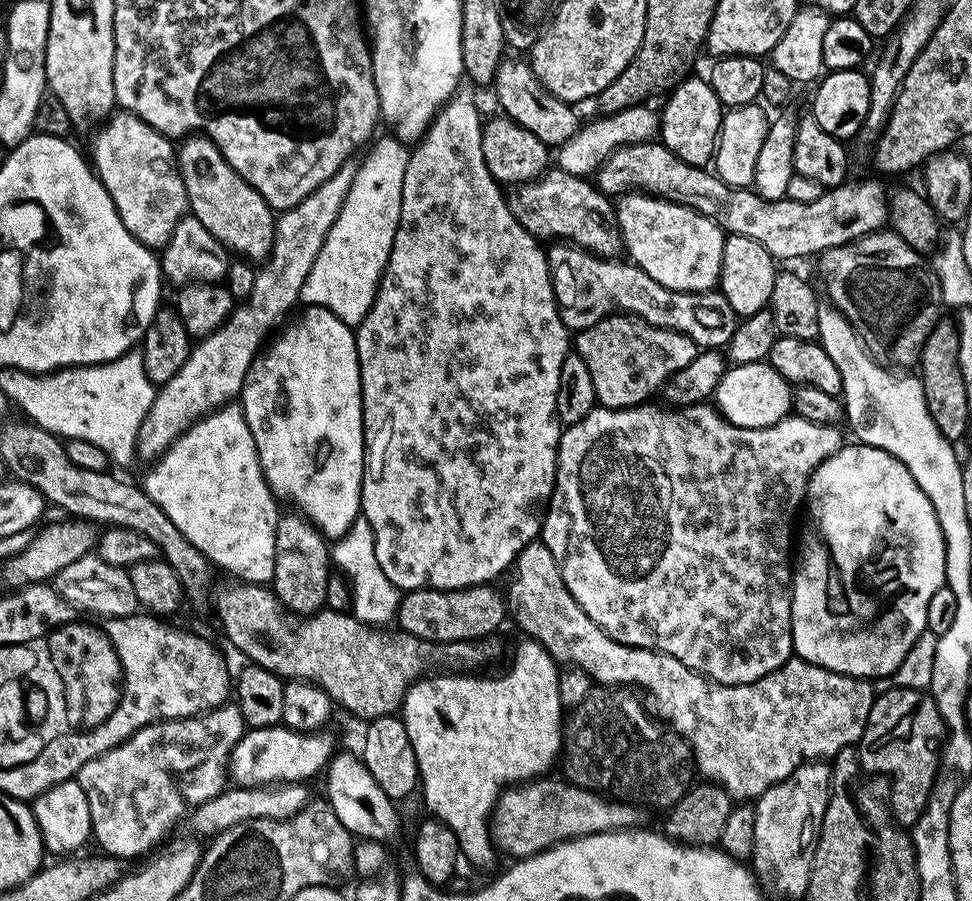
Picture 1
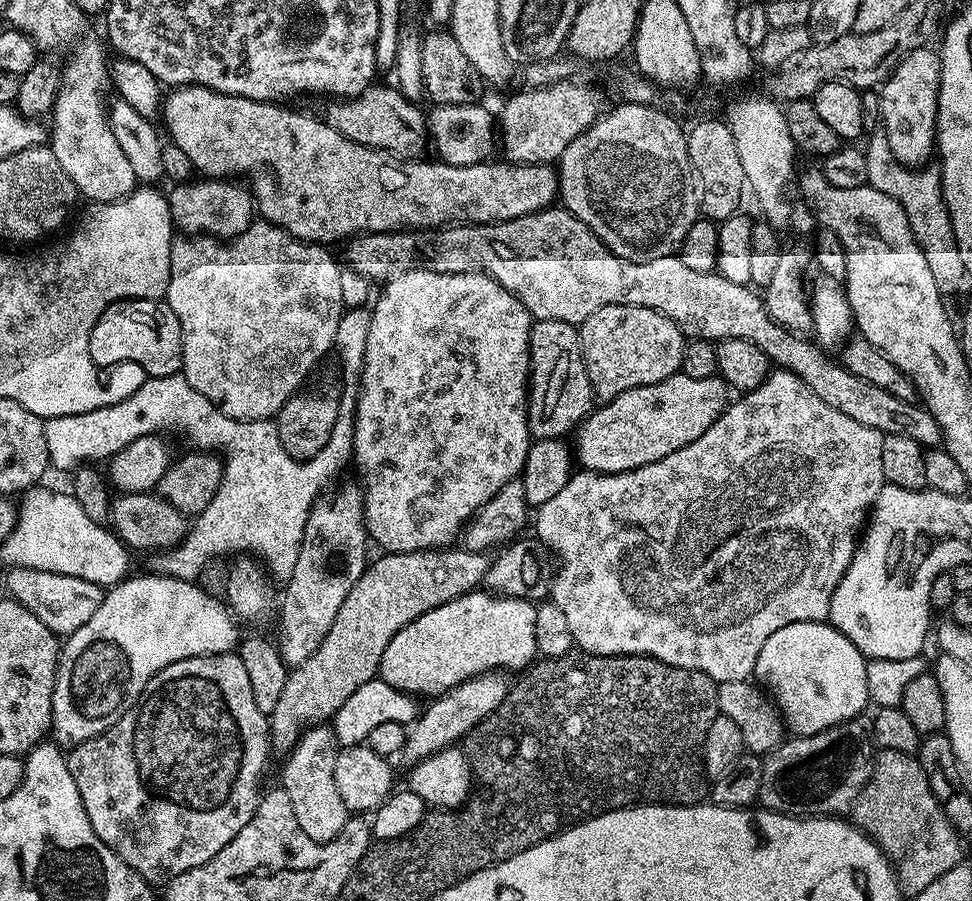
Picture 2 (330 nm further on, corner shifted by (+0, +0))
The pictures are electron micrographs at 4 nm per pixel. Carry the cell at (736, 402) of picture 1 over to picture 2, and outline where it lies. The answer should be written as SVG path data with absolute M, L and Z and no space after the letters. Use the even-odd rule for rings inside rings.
M677 374L657 384L631 388L618 394L618 398L601 403L576 429L575 459L581 469L590 472L625 472L638 466L646 466L650 462L658 462L666 458L666 454L674 454L674 450L706 434L706 430L723 414L729 403L730 389L719 375L710 378L686 378Z

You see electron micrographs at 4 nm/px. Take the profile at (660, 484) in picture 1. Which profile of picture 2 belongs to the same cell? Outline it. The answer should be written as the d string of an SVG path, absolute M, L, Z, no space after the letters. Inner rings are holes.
M769 371L762 386L736 399L709 426L706 434L674 450L674 454L666 454L666 458L658 462L625 472L577 471L568 479L566 486L550 498L550 502L535 509L535 539L551 548L558 561L552 578L550 600L566 613L570 634L579 651L593 652L596 656L652 656L670 666L698 670L710 679L725 684L731 680L748 680L755 673L758 648L766 646L766 638L770 638L774 630L782 630L782 626L798 622L828 620L834 590L850 566L866 517L886 483L882 474L885 435L870 426L862 426L862 422L854 422L854 418L834 410L834 406L826 406L826 402L822 402L822 398L818 398L818 394L814 394L801 377L792 372Z

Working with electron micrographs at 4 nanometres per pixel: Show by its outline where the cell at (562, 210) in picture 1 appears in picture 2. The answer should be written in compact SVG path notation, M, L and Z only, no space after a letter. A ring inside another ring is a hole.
M379 82L373 83L366 91L360 95L351 98L336 98L328 104L322 111L322 119L326 121L334 130L338 130L338 134L342 134L346 138L350 138L354 142L364 144L368 148L378 148L381 152L390 152L394 156L401 158L420 158L425 154L424 144L429 143L428 121L426 119L425 109L420 109L419 103L407 100L400 93L399 87L383 88Z

